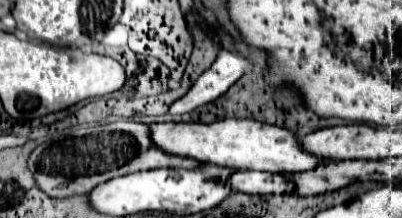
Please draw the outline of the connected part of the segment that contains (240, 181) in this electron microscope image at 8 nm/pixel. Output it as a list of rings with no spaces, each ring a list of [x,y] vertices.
[[[231,172],[227,178],[221,178],[223,184],[231,186],[233,192],[245,194],[287,194],[293,190],[293,184],[287,182],[281,174],[271,172]]]

